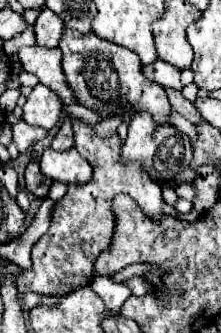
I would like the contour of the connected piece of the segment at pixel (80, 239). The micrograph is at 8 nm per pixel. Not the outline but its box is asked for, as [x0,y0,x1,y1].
[16,121,164,295]

